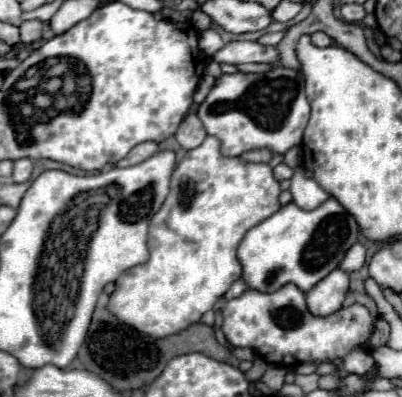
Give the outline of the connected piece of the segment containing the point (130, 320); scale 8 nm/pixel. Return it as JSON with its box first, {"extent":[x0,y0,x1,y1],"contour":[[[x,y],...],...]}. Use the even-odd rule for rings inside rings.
{"extent":[108,137,280,339],"contour":[[[206,137],[200,147],[188,151],[178,163],[172,175],[170,195],[150,221],[148,249],[162,249],[162,261],[150,253],[148,263],[136,265],[118,277],[116,289],[108,301],[110,313],[114,313],[114,317],[118,317],[124,325],[158,339],[170,337],[198,323],[202,315],[210,311],[214,303],[230,289],[230,285],[242,277],[242,269],[230,269],[230,265],[238,259],[236,253],[226,253],[226,249],[238,249],[246,231],[280,209],[278,195],[280,183],[274,179],[270,165],[240,163],[236,157],[224,157],[220,153],[220,141],[216,137]]]}

